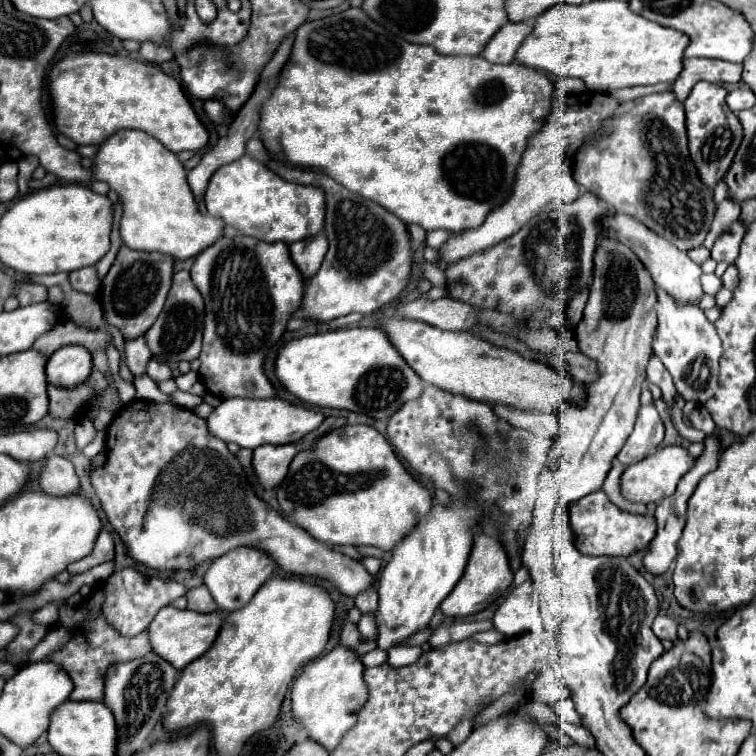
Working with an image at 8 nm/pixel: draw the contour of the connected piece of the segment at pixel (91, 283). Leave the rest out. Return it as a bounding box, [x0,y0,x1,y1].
[69,267,99,295]

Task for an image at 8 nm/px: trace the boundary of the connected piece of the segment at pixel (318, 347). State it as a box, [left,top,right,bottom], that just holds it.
[275,327,423,421]

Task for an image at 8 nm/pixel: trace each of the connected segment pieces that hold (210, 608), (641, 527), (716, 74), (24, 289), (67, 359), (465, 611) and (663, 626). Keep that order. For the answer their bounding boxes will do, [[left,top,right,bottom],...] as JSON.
[[185,585,217,613],[571,491,655,557],[673,59,743,101],[13,283,47,305],[47,345,91,387],[439,533,513,617],[653,615,677,641]]

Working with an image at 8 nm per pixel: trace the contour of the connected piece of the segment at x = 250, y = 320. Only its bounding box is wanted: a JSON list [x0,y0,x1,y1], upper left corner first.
[191,235,305,399]

